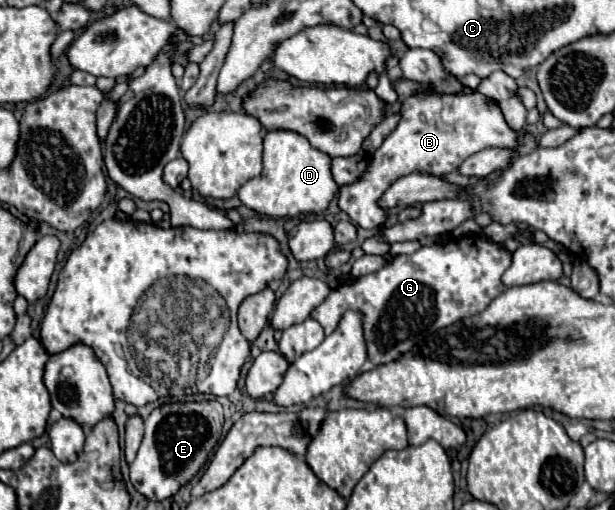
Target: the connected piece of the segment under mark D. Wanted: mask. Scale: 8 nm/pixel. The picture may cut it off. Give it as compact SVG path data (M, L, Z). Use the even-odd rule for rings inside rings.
M274 130L264 136L262 174L248 180L240 190L240 202L256 214L270 218L294 218L300 214L318 214L328 208L338 192L338 184L330 174L330 156L312 148L310 142L286 130Z

